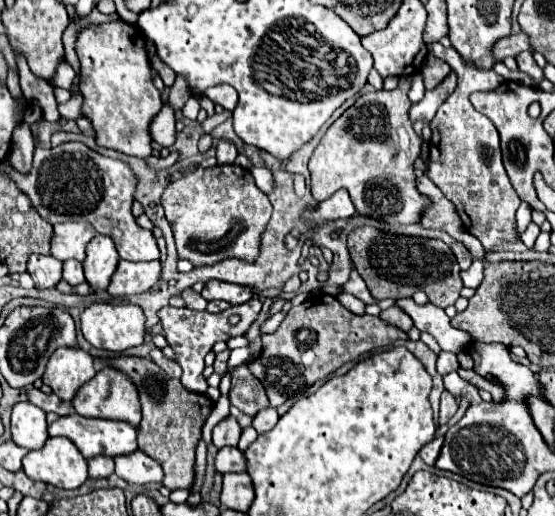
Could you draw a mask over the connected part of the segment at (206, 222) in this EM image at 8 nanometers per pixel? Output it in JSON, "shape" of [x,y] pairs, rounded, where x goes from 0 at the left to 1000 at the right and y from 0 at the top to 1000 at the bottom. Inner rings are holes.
{"shape":[[[389,320],[382,328],[357,324],[346,335],[332,339],[328,347],[310,351],[292,374],[292,401],[314,452],[321,498],[346,506],[350,517],[386,514],[404,502],[432,502],[443,510],[454,510],[458,502],[465,502],[468,459],[486,428],[490,397],[476,374],[458,378],[461,366],[465,362],[458,355],[454,335],[432,320]]]}

